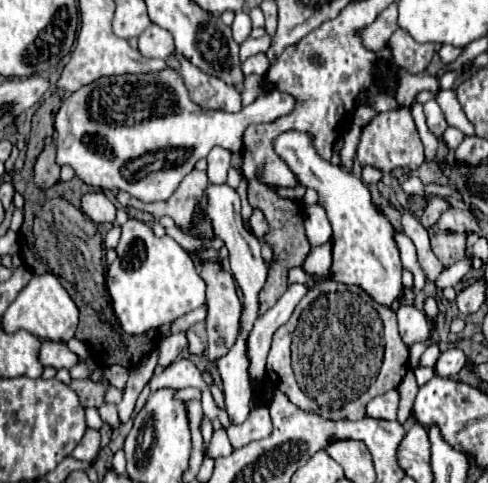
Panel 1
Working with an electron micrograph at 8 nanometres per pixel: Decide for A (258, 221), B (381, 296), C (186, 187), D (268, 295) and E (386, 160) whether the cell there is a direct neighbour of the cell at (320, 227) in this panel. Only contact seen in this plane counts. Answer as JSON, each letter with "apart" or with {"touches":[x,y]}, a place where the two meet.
{"A":"apart","B":{"touches":[327,216]},"C":"apart","D":{"touches":[304,227]},"E":"apart"}

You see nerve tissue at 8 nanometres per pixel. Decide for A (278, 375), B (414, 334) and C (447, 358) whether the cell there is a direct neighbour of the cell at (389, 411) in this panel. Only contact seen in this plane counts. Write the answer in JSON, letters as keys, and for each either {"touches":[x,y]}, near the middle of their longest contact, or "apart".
{"A":{"touches":[378,395]},"B":"apart","C":"apart"}

